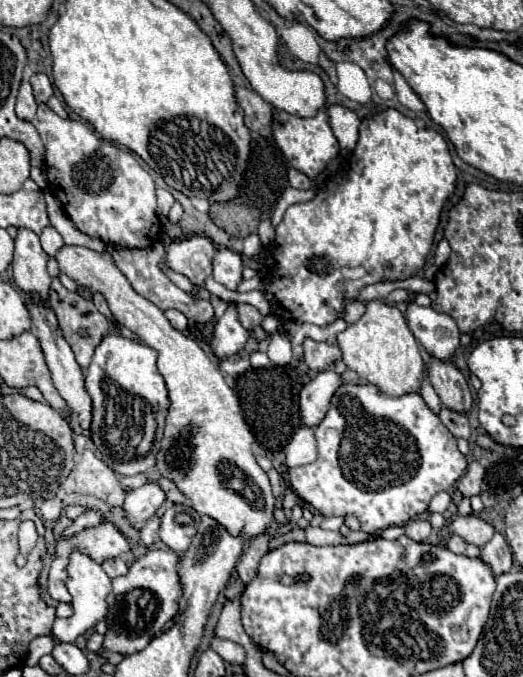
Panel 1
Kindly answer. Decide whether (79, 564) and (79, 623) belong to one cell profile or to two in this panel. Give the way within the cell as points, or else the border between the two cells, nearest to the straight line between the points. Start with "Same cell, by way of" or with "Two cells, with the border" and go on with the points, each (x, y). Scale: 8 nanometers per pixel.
Same cell, by way of (89, 594)

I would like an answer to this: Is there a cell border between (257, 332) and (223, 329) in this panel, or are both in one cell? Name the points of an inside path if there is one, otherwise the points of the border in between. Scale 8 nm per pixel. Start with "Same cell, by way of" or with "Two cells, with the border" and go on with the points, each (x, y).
Two cells, with the border (233, 304), (242, 326), (251, 330), (252, 340)

